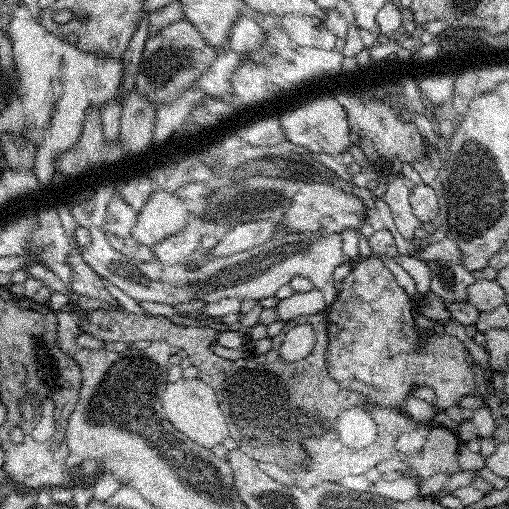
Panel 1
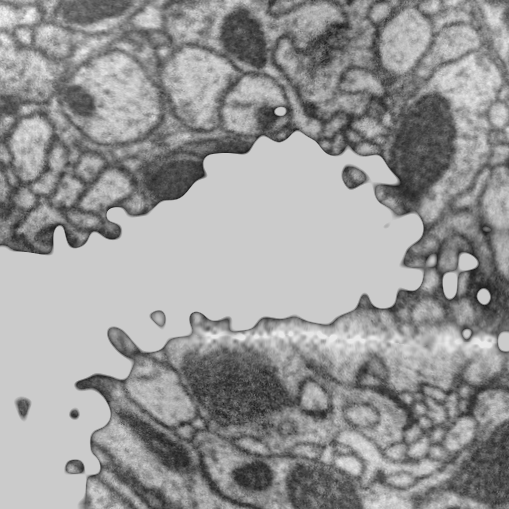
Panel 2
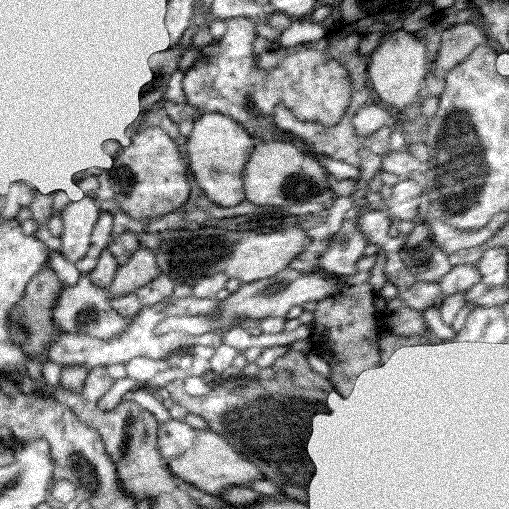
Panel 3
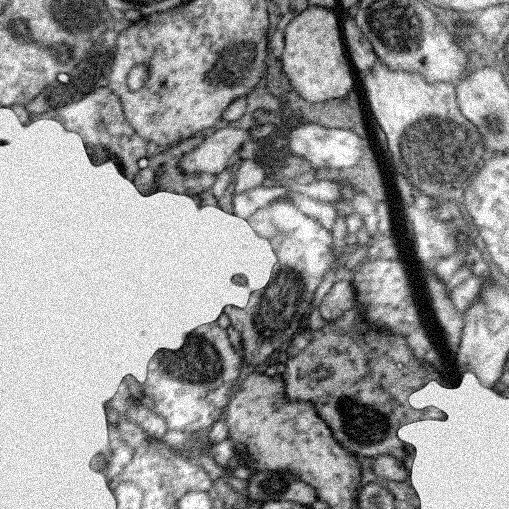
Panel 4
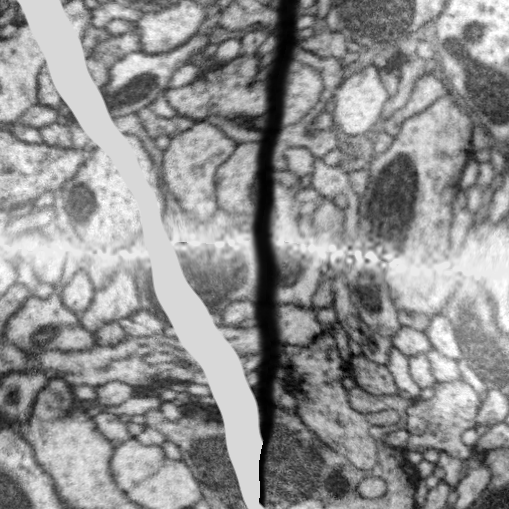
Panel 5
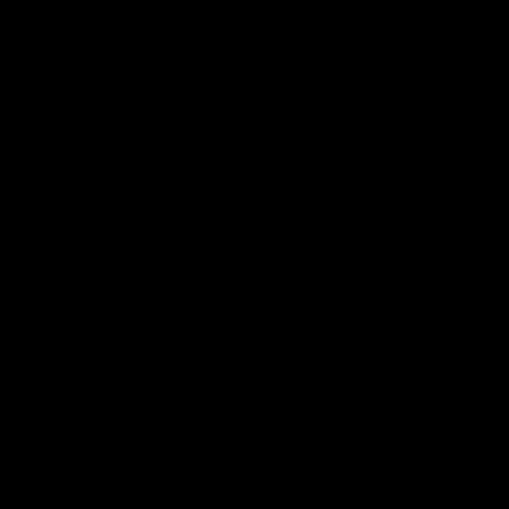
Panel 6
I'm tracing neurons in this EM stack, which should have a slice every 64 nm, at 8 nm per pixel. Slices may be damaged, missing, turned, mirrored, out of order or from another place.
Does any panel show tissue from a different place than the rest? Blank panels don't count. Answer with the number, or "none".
4

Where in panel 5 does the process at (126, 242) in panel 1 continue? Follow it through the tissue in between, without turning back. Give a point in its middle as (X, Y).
(111, 334)

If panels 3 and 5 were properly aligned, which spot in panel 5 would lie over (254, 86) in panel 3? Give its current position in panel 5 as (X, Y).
(259, 92)

